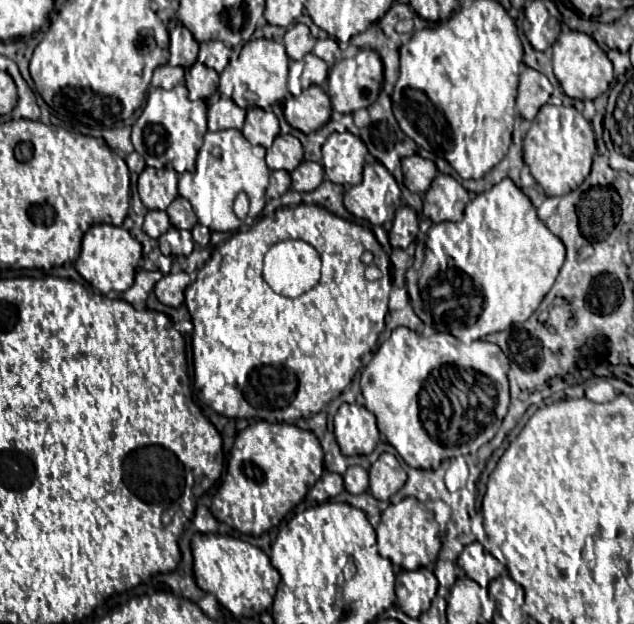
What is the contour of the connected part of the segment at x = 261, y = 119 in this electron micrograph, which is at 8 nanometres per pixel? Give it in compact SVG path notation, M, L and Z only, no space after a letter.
M251 107L247 109L247 119L241 131L249 143L269 147L273 139L279 135L279 121L275 113L267 113L259 107Z

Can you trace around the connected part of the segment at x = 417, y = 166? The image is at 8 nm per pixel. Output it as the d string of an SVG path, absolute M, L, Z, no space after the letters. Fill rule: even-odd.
M411 155L403 159L403 175L405 185L413 193L425 193L437 175L437 167L431 159L423 159L419 155Z

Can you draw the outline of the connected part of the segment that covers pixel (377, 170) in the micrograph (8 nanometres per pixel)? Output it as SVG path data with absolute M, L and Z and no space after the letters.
M377 161L367 163L361 183L345 193L345 209L373 225L391 221L401 205L401 190L395 178Z

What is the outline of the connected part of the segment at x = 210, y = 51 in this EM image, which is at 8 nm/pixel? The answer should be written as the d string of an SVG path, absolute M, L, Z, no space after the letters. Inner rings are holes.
M205 41L201 43L199 61L221 73L229 63L229 49L221 41Z

